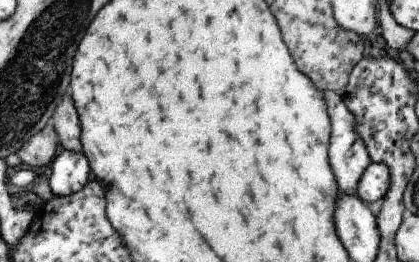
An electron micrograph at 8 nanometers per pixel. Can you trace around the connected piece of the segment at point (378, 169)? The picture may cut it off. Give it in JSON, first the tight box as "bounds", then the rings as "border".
{"bounds":[357,163,390,204],"border":[[[371,163],[359,179],[357,196],[367,204],[381,200],[387,194],[390,185],[390,172],[385,165]]]}

